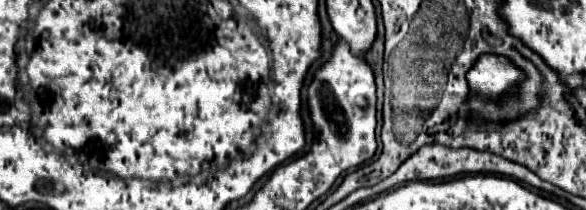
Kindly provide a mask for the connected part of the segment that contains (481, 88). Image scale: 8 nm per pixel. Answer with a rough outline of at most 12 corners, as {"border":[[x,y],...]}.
{"border":[[481,56],[469,70],[473,92],[497,98],[521,84],[507,58]]}

